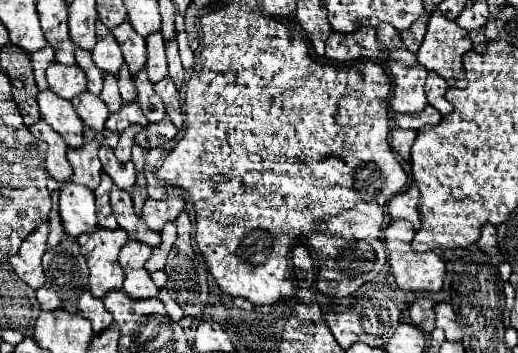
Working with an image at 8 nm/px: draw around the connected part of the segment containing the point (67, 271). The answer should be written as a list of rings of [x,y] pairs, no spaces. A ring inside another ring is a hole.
[[[64,236],[62,242],[56,248],[46,250],[42,266],[44,266],[44,274],[46,274],[46,284],[40,290],[36,290],[40,306],[44,310],[46,308],[48,310],[64,308],[64,310],[70,310],[70,312],[78,312],[78,308],[76,308],[78,296],[80,296],[82,290],[88,288],[88,266],[86,266],[86,258],[82,256],[76,238]]]

